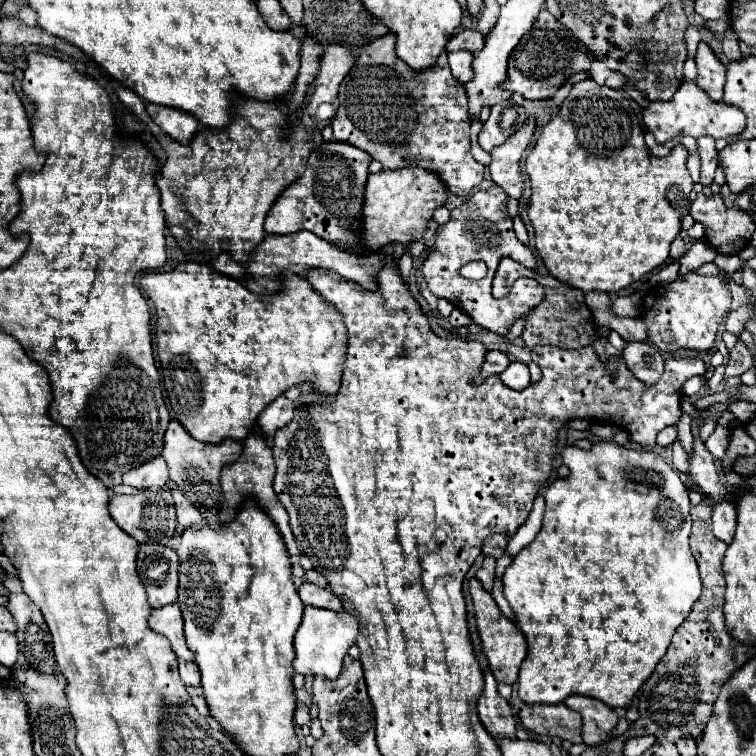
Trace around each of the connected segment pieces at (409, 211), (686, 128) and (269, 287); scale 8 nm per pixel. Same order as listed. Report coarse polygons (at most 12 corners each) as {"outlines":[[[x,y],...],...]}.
{"outlines":[[[417,164],[369,174],[367,246],[419,240],[449,190]],[[683,82],[667,102],[643,110],[659,144],[687,134],[727,138],[743,132],[737,106]],[[307,230],[267,234],[239,282],[273,292],[283,270],[335,270],[375,288],[379,256],[357,256]]]}

